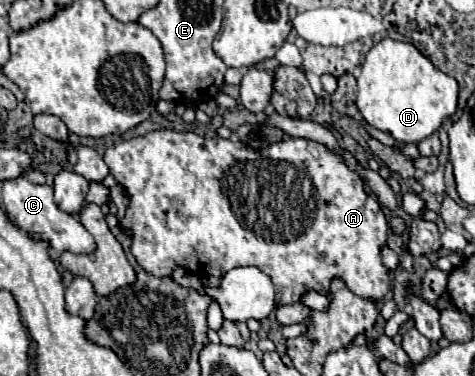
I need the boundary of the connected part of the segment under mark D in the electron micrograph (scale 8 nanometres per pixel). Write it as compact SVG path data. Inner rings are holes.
M382 39L368 51L360 67L358 111L372 127L390 133L400 143L418 143L432 135L442 125L442 119L456 111L456 101L456 79L438 71L412 43Z

